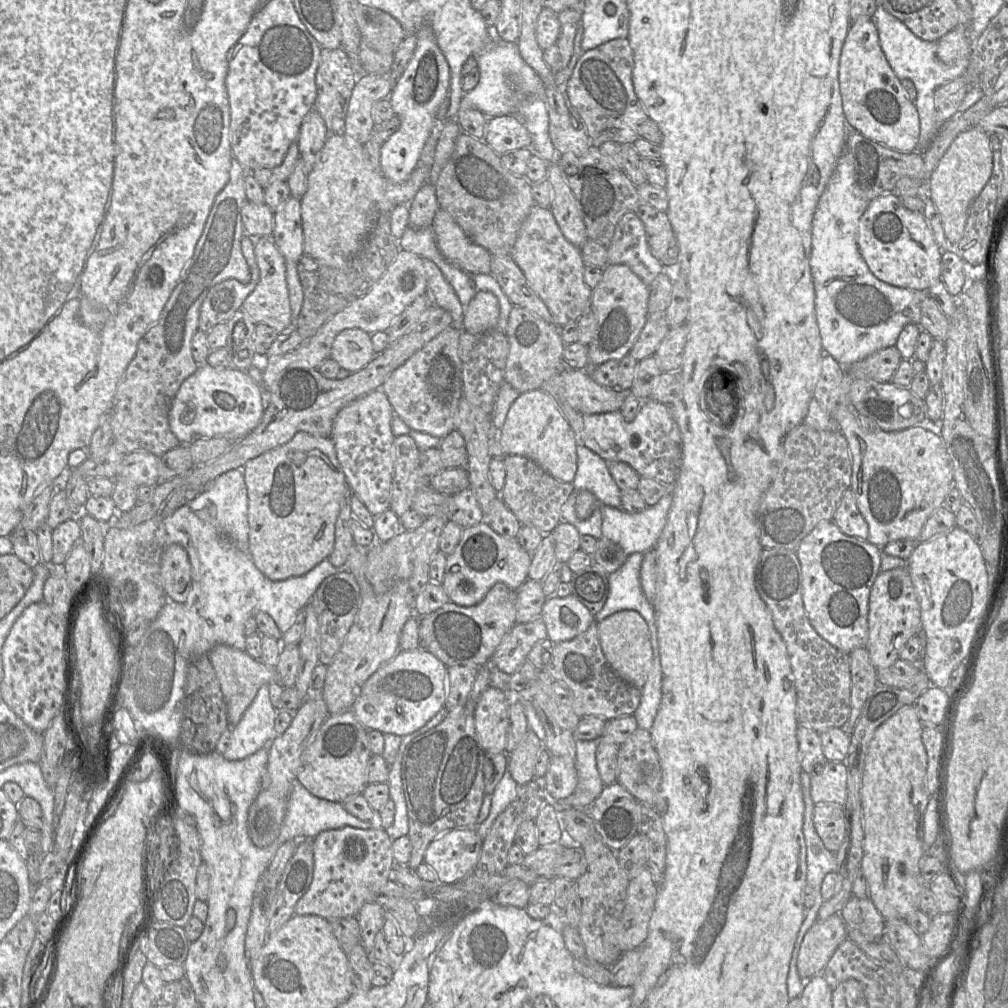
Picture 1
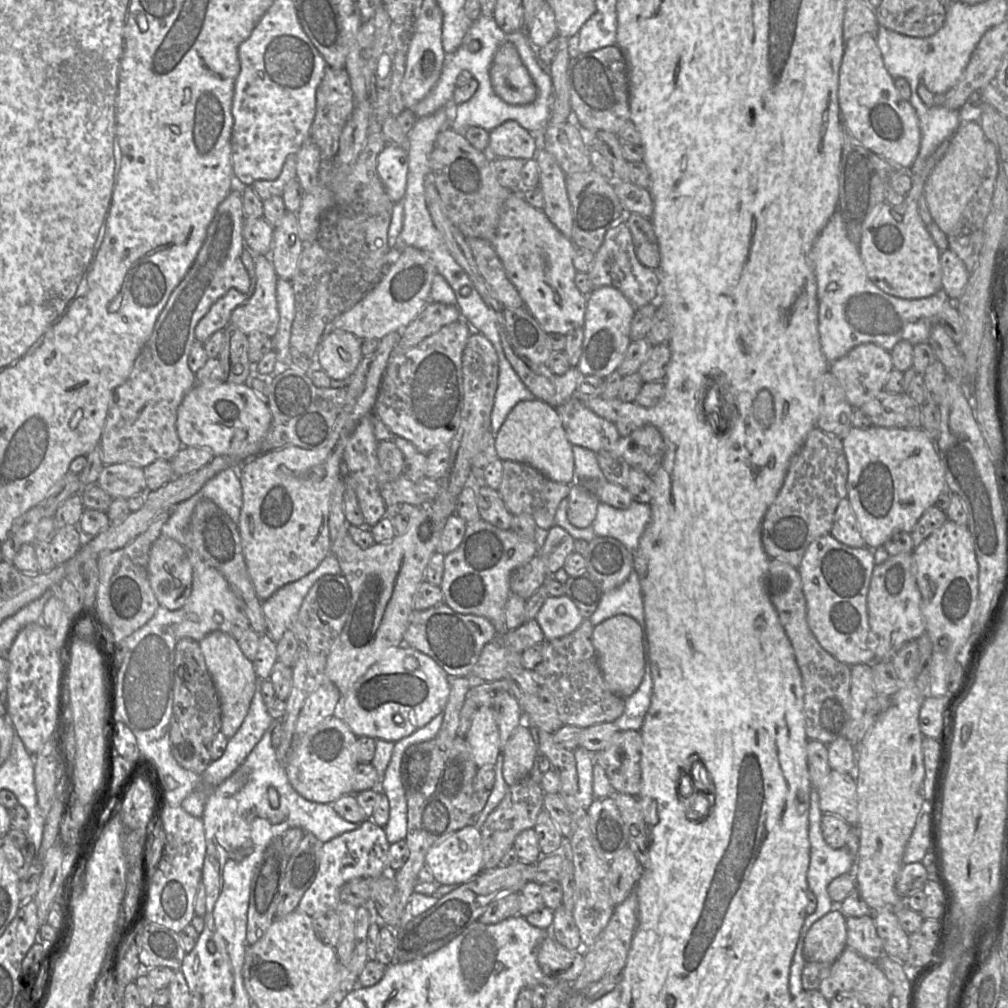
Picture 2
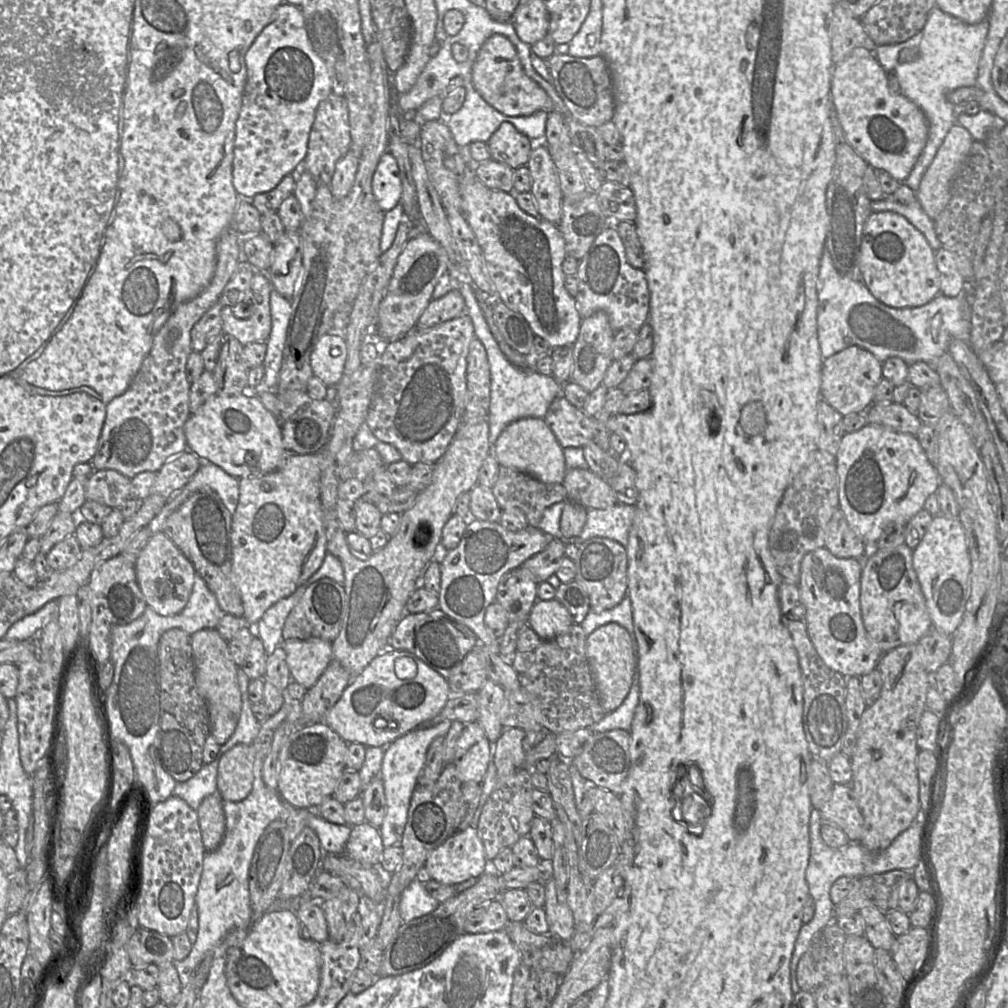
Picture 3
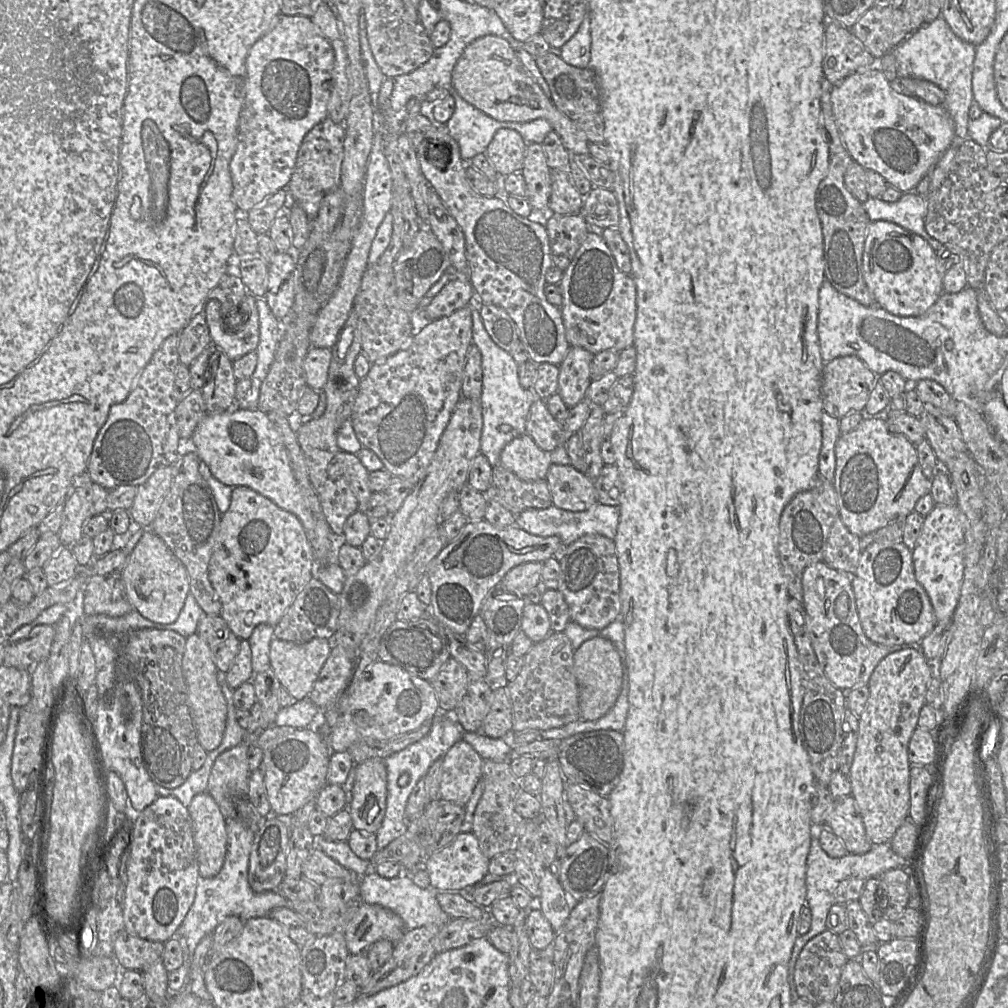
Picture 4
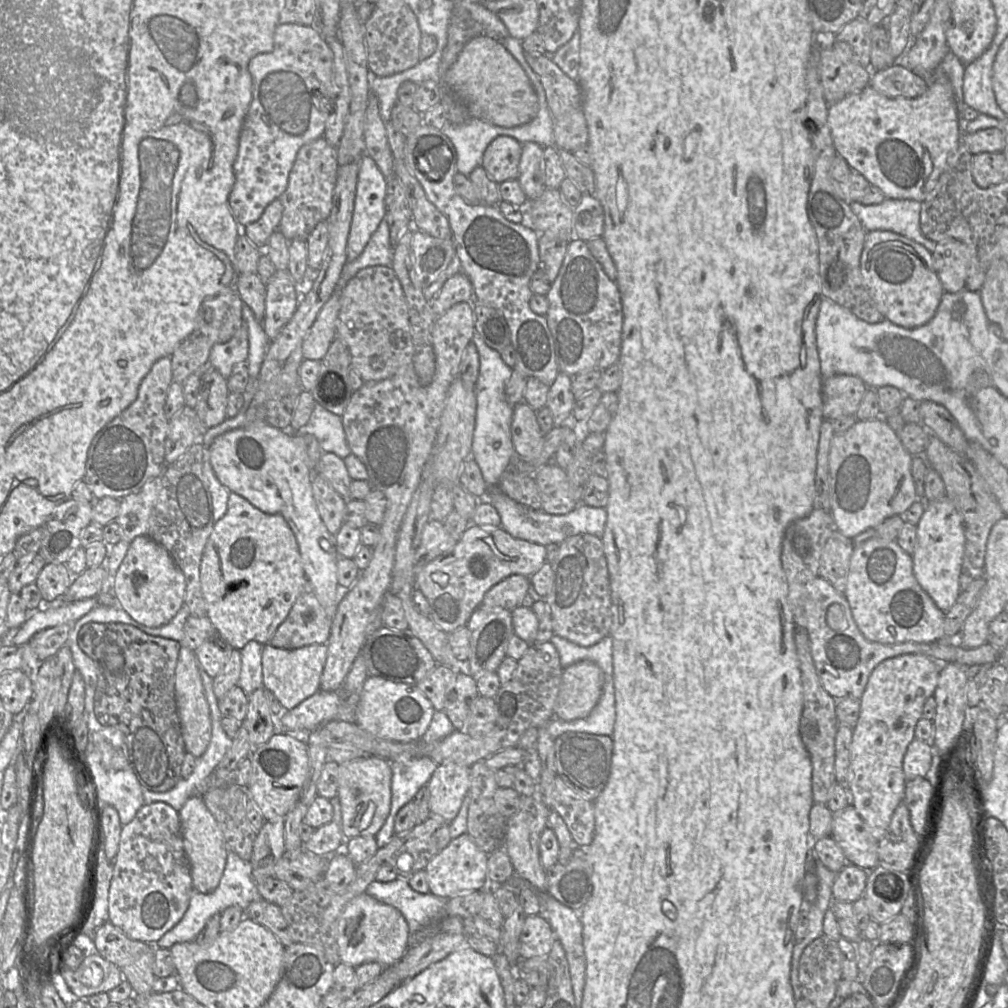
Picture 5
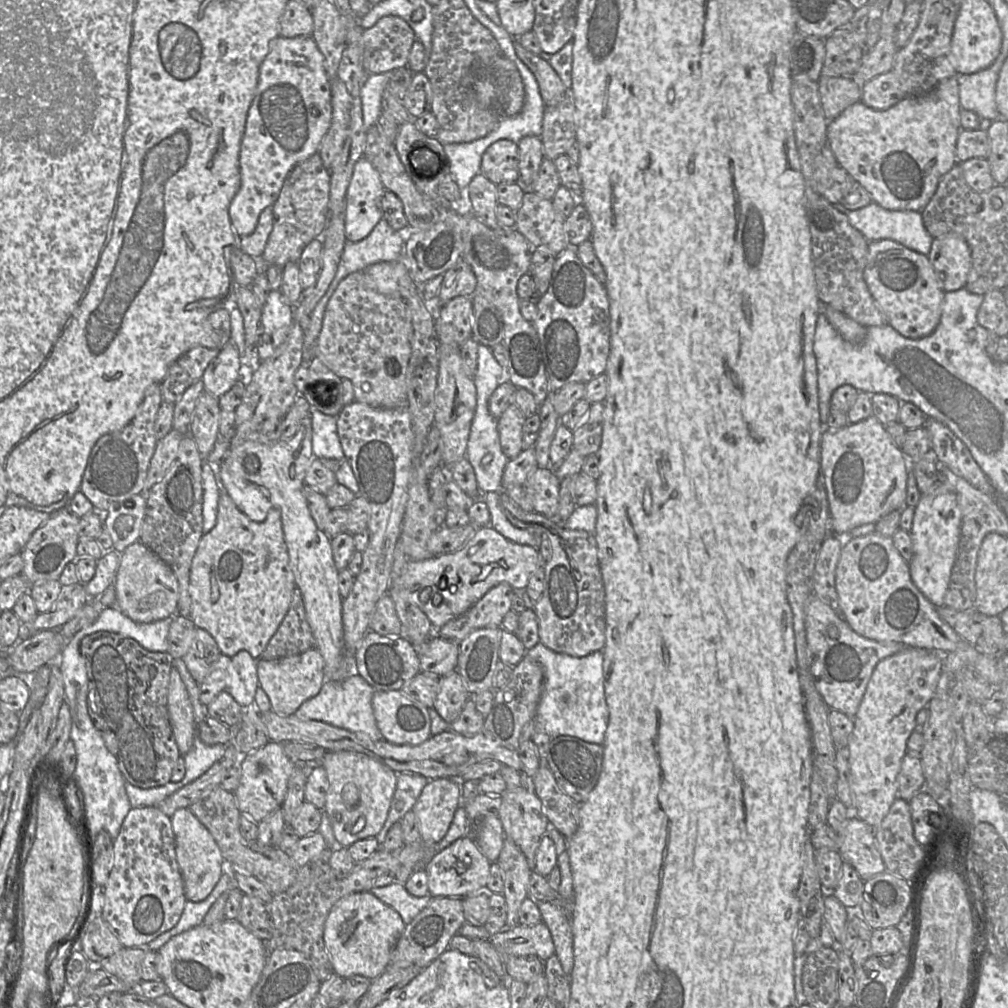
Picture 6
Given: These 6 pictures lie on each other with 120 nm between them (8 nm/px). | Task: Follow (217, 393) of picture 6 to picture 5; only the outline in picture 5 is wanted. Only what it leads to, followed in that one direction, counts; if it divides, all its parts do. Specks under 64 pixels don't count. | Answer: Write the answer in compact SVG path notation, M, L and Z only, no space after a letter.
M243 320L243 325L236 331L233 337L224 343L216 343L212 346L209 356L209 363L224 377L226 380L231 375L233 367L240 363L244 362L248 358L249 352L249 340L248 340L248 331L247 325Z

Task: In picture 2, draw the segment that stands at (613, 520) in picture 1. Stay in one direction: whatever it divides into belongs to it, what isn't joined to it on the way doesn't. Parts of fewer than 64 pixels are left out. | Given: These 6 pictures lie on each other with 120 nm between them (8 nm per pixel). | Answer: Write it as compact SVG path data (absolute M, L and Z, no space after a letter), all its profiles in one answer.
M633 501L628 508L618 509L600 502L591 525L596 536L616 538L629 551L635 552L650 519L651 506L649 503Z

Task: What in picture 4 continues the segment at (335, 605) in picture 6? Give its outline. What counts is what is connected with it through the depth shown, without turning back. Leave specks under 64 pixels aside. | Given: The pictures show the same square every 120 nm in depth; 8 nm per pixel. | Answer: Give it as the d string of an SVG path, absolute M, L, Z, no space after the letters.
M258 409L206 414L190 438L190 447L223 484L247 486L296 515L306 531L317 564L339 563L337 536L331 542L328 537L318 537L316 534L313 515L294 476L282 436L267 414Z

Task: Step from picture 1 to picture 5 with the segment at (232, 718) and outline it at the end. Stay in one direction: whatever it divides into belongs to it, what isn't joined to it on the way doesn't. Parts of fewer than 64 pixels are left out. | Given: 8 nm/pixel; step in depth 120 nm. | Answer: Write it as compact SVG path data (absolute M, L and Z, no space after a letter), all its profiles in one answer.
M181 647L175 670L175 699L181 722L186 752L196 758L207 749L211 740L212 724L208 702L200 675L200 664L193 650Z

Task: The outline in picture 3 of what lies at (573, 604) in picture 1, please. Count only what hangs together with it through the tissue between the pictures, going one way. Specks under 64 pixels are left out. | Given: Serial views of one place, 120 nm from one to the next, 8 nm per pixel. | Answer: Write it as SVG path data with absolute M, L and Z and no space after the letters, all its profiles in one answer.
M538 599L528 616L528 626L542 641L555 638L567 631L573 624L569 611L556 599Z

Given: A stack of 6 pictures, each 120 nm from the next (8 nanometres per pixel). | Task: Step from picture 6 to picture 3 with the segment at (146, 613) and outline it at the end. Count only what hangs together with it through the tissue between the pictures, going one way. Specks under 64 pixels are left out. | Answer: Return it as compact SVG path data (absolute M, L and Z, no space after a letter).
M162 531L152 534L135 561L135 571L146 603L162 616L179 614L186 606L194 586L196 571L189 559Z

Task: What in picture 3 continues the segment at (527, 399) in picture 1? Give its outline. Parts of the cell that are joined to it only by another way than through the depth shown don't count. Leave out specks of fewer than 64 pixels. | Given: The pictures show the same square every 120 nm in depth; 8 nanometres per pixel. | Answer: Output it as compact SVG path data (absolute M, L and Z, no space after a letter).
M523 418L510 423L499 435L494 455L500 466L517 469L547 484L562 483L567 471L563 448L543 418Z

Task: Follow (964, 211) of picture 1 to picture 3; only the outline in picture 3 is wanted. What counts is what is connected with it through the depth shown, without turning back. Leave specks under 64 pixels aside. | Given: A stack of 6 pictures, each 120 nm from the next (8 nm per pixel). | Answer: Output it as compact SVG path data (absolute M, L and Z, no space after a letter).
M955 123L949 130L931 165L926 170L916 197L924 212L935 220L945 209L951 198L951 186L969 154L974 139L967 129Z

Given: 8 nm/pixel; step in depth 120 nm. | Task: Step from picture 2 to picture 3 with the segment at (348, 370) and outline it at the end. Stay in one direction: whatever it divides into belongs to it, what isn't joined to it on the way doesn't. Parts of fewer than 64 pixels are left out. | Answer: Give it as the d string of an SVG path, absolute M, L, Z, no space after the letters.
M325 334L317 342L310 356L313 376L318 377L327 387L335 386L341 379L347 359L347 346L339 335Z

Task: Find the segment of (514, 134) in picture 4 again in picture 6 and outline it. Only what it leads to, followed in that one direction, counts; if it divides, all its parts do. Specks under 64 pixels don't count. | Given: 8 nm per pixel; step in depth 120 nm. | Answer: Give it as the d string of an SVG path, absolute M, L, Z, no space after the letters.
M508 139L491 144L482 156L481 173L496 185L519 182L518 144Z

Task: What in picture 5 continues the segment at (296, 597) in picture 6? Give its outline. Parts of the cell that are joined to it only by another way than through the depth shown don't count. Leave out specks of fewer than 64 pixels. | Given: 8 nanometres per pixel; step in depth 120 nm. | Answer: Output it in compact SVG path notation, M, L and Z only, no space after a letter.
M309 582L278 627L270 644L281 649L298 649L312 644L326 644L331 635L332 620L321 606Z

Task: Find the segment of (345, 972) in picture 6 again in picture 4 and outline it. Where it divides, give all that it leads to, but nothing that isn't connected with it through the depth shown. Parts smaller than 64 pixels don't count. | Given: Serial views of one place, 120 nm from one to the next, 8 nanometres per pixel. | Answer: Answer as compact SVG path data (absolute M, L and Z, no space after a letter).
M362 903L345 931L350 955L366 953L378 940L397 943L405 934L405 923L396 913L380 905Z

